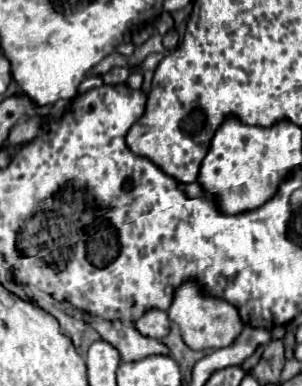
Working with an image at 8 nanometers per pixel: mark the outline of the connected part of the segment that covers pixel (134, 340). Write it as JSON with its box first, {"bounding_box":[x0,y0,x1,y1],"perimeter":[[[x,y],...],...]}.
{"bounding_box":[90,319,170,361],"perimeter":[[[98,319],[98,325],[96,323],[90,325],[102,335],[104,341],[116,347],[116,351],[120,353],[120,361],[144,359],[144,355],[170,355],[170,349],[162,341],[148,339],[140,335],[132,325],[122,321]]]}

